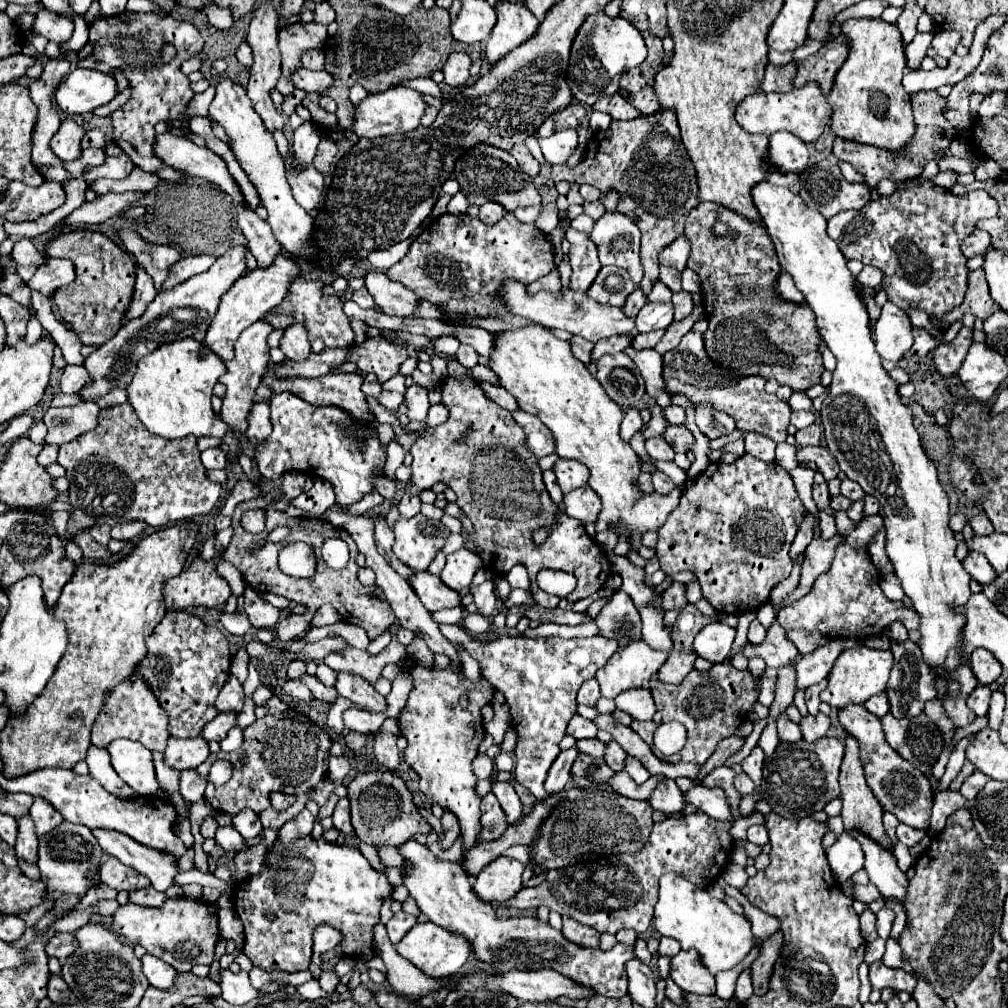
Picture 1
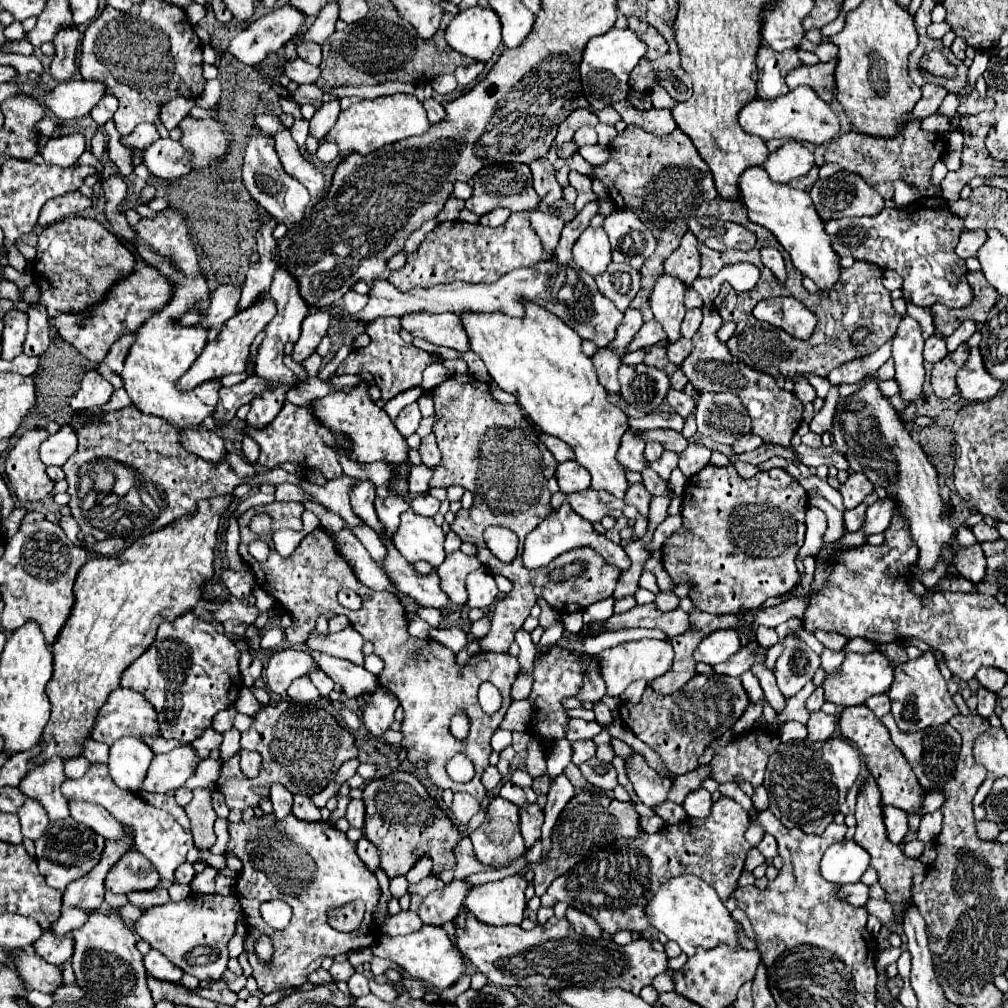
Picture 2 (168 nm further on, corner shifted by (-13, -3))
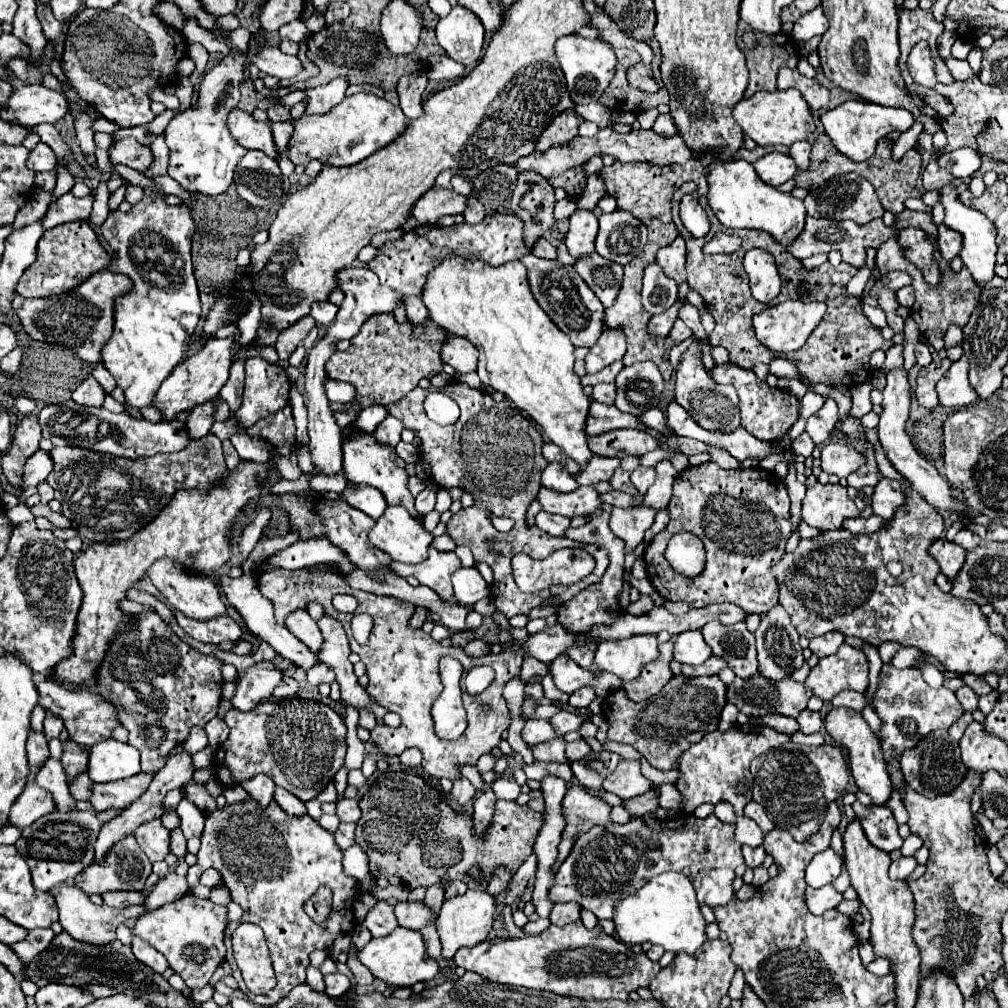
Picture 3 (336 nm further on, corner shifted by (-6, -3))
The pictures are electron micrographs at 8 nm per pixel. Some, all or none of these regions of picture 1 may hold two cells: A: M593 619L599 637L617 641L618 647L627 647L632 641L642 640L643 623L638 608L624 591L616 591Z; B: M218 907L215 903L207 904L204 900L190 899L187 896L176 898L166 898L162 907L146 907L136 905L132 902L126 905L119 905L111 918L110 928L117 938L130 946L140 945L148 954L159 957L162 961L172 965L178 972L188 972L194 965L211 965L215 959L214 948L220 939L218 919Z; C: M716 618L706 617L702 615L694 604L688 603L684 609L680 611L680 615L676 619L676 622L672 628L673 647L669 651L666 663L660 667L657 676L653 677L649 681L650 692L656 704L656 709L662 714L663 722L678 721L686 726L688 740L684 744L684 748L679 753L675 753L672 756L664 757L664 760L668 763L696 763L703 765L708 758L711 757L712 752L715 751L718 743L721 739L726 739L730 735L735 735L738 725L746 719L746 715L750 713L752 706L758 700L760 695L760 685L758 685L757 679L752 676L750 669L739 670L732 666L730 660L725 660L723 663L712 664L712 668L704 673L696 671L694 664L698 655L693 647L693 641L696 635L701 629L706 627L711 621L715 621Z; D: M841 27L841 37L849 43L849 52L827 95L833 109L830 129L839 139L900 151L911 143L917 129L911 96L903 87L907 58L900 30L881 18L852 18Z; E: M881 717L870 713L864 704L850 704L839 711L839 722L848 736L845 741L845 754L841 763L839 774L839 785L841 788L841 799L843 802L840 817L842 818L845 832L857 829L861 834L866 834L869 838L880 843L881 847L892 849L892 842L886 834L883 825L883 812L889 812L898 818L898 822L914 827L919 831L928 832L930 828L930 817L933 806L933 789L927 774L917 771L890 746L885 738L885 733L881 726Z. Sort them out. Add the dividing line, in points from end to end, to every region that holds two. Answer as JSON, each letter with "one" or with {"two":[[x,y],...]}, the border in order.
{"A":"one","B":"one","C":{"two":[[694,670],[677,684],[664,682],[655,677]]},"D":"one","E":{"two":[[848,734],[856,740],[859,746],[858,755],[864,772],[864,778],[883,811]]}}

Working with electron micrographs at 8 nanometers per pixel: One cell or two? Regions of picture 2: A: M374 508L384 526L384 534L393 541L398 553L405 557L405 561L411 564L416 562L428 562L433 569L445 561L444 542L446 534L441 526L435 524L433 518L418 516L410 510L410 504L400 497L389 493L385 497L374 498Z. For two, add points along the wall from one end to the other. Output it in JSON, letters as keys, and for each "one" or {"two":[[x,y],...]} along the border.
{"A":{"two":[[409,509],[406,509],[399,516],[399,522],[391,534],[391,538]]}}

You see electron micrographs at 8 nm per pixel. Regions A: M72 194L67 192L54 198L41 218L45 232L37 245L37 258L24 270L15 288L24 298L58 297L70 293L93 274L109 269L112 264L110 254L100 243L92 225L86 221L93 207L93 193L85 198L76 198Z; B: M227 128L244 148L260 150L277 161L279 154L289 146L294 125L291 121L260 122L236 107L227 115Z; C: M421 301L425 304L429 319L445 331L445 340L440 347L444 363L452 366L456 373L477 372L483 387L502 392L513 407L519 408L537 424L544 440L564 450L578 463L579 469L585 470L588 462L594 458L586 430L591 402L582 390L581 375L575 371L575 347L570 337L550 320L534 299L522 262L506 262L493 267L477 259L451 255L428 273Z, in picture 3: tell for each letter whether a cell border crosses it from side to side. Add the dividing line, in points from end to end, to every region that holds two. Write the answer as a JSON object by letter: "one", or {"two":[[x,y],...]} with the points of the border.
{"A":{"two":[[85,221],[66,221],[45,229]]},"B":{"two":[[270,124],[269,128],[273,142],[279,153]]},"C":{"two":[[445,331],[465,337],[476,348],[478,358],[475,371]]}}

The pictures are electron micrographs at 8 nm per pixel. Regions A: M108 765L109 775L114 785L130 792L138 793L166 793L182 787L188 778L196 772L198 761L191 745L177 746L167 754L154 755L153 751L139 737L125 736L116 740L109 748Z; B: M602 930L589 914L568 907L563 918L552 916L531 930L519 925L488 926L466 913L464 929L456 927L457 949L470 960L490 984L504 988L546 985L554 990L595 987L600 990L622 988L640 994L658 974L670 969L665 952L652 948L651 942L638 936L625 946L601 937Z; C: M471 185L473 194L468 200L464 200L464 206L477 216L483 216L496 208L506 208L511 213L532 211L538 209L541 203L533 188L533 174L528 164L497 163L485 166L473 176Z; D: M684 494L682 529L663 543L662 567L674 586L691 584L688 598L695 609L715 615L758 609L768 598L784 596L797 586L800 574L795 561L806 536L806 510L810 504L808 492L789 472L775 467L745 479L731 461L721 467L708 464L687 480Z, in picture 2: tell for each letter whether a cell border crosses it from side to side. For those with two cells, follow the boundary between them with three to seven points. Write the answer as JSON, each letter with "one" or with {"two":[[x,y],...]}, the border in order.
{"A":{"two":[[154,755],[140,784],[140,790]]},"B":{"two":[[565,917],[578,933],[588,937],[600,937]]},"C":"one","D":"one"}

